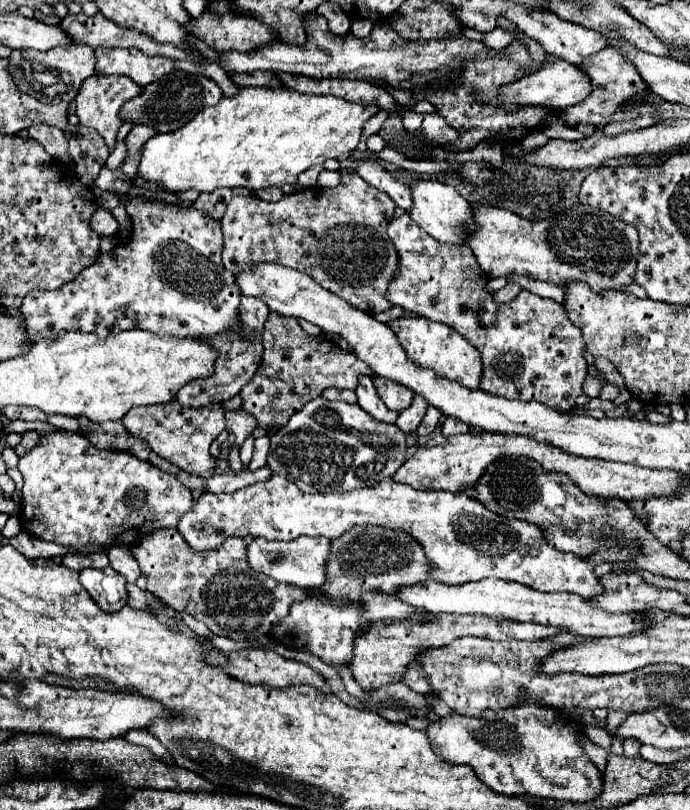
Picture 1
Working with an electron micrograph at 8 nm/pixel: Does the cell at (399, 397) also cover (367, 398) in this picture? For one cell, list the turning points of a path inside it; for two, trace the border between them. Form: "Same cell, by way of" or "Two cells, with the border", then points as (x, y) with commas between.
Two cells, with the border (373, 377), (373, 385), (375, 386), (378, 396), (382, 399), (382, 402), (384, 402), (384, 404), (386, 404), (386, 406), (390, 410), (399, 413)

